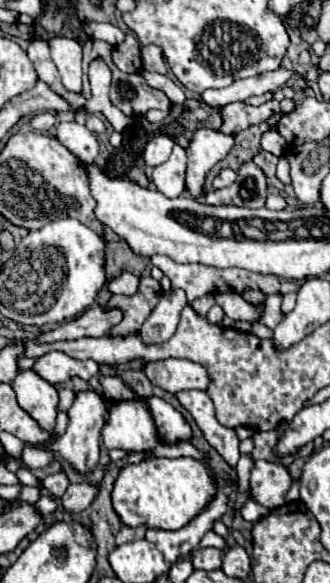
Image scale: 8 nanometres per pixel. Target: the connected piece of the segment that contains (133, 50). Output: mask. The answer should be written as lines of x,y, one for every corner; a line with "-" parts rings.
125,34
125,40
119,46
115,46
113,62
123,72
141,72
143,64
141,64
139,42
133,34

